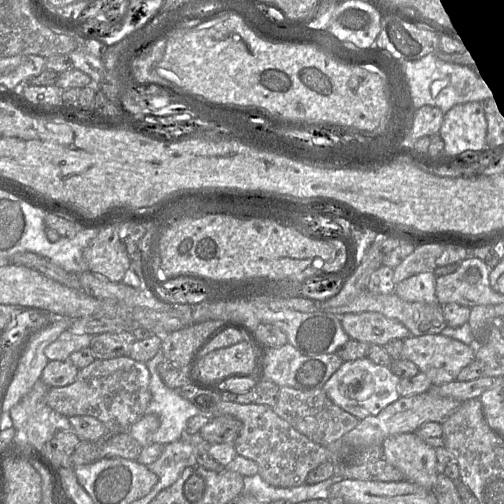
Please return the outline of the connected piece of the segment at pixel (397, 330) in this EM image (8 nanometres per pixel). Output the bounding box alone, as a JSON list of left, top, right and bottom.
[337,312,409,346]

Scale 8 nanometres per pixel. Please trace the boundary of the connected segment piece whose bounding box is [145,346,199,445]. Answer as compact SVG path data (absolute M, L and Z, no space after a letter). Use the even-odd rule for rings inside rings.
M160 346L157 354L145 363L150 373L151 393L146 414L156 414L160 419L159 428L151 435L151 442L160 445L179 440L185 434L188 420L199 414L199 410L189 400L163 382L158 365L164 359Z

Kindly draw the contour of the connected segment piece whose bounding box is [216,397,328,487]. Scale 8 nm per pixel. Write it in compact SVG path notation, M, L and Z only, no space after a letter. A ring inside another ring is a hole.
M221 397L216 405L216 416L232 416L242 422L240 434L233 443L236 453L255 461L260 476L273 486L294 487L305 484L308 473L328 460L325 446L301 434L267 405L240 404Z

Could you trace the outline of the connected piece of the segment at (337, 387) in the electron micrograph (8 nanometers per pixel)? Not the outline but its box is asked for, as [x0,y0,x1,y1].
[323,357,400,420]

